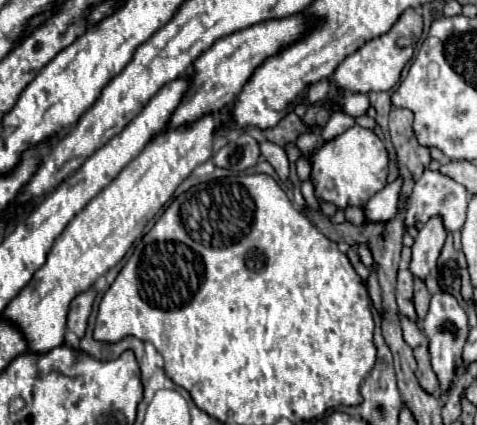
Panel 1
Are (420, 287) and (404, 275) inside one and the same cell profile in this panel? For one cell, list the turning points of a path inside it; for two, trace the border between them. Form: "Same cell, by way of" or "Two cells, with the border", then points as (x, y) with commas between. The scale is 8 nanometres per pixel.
Two cells, with the border (414, 277), (413, 303), (415, 306), (415, 311), (417, 312), (419, 318), (419, 324)

